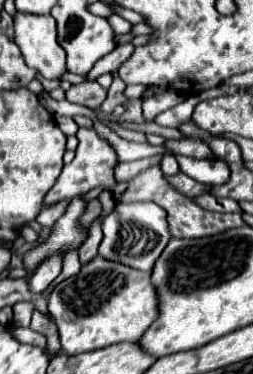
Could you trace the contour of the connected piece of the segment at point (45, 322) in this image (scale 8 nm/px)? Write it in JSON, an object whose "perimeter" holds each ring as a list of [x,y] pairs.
{"perimeter":[[[33,312],[31,316],[31,330],[47,336],[47,344],[49,344],[49,350],[51,352],[59,352],[61,350],[61,344],[59,344],[59,334],[57,334],[57,328],[55,328],[55,322],[47,316],[39,316],[37,312]]]}

